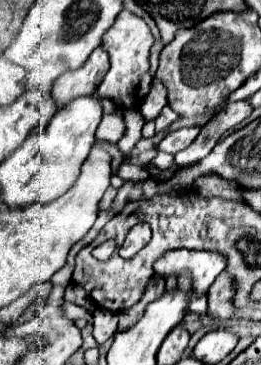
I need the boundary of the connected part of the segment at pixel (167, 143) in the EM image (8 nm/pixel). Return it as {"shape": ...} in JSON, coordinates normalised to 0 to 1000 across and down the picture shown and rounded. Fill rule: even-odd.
{"shape":[[[728,348],[728,353],[682,353],[644,364],[613,392],[605,392],[605,414],[636,414],[636,419],[682,419],[697,408],[713,408],[751,370],[766,364],[766,348]]]}

